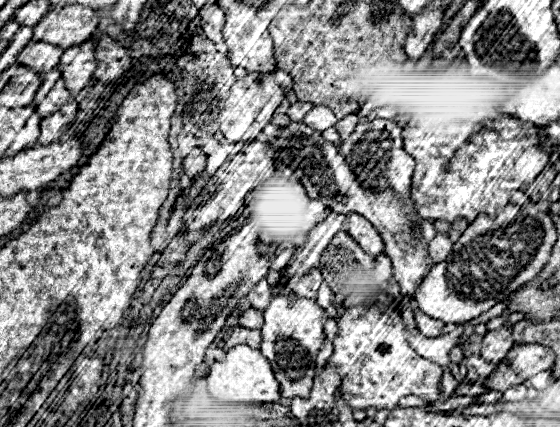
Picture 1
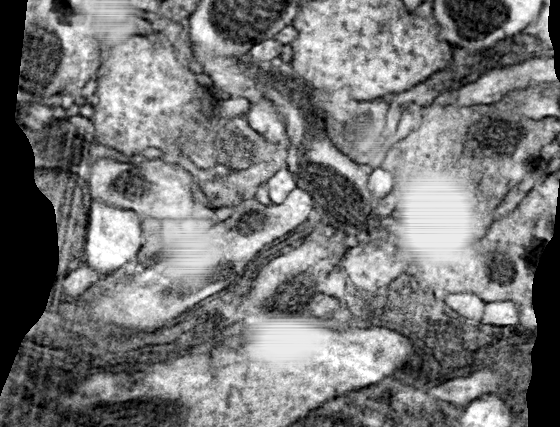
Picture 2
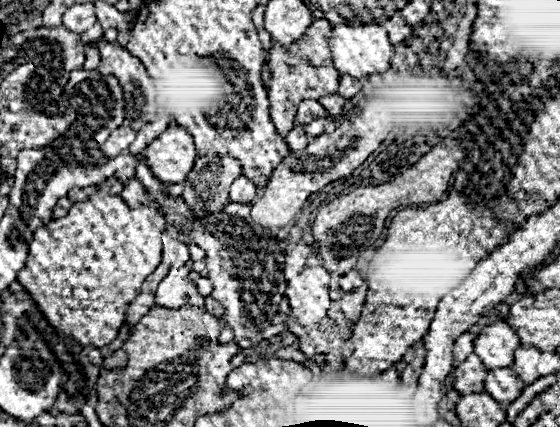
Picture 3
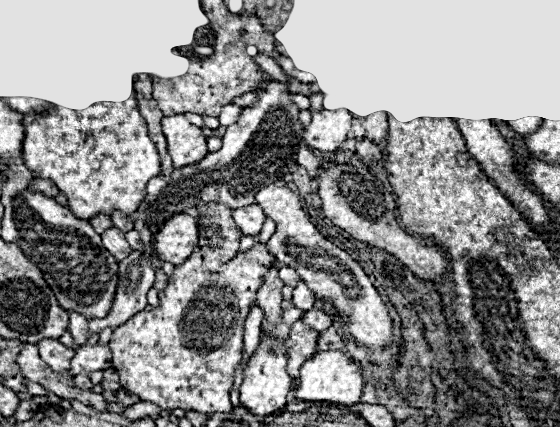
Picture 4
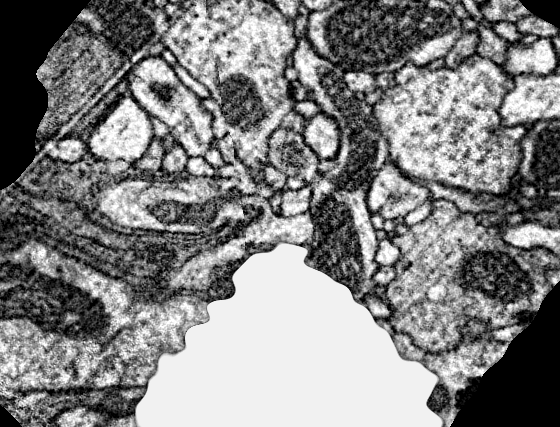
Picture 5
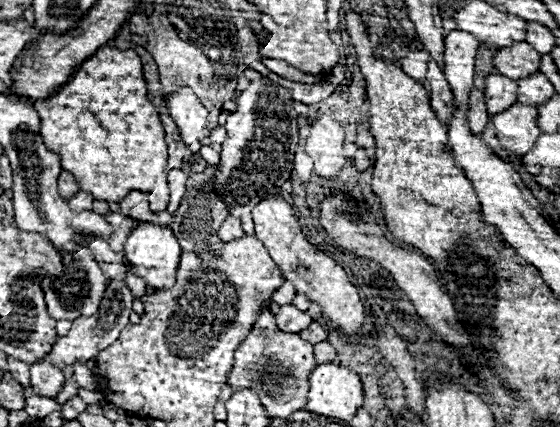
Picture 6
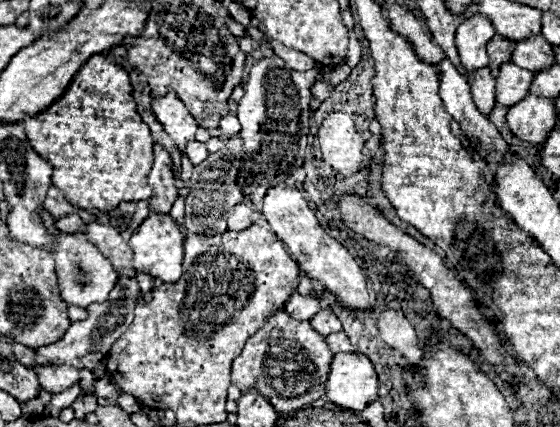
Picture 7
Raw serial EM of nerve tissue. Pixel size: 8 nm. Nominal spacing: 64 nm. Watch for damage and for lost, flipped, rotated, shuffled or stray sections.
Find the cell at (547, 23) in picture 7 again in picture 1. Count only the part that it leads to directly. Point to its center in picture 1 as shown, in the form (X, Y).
(31, 14)

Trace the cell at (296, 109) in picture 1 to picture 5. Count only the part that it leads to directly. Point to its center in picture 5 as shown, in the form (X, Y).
(383, 275)

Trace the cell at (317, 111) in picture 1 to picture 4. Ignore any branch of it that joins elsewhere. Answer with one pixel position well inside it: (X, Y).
(229, 115)

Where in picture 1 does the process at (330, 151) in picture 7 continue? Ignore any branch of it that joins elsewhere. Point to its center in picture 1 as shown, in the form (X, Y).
(252, 103)

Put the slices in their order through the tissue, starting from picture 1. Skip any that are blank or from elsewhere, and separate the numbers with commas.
1, 2, 5, 4, 3, 6, 7

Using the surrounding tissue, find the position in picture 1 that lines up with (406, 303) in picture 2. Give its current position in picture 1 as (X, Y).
(205, 78)

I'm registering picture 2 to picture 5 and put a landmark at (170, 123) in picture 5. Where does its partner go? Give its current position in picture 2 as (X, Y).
(146, 206)

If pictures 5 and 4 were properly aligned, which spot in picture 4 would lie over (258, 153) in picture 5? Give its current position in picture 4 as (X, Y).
(237, 276)

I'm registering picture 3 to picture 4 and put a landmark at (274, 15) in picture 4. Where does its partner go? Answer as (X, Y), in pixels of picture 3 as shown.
(246, 420)

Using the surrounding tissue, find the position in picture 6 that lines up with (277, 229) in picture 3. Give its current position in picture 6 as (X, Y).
(277, 199)

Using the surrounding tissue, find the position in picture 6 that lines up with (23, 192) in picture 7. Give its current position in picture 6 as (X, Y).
(34, 180)

